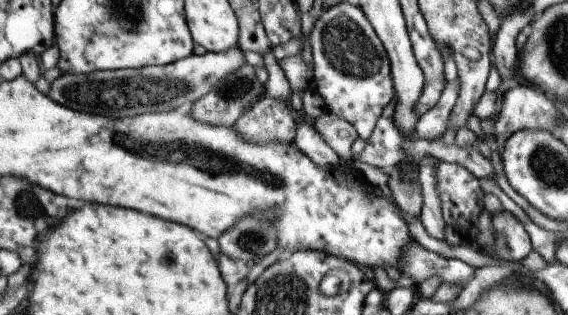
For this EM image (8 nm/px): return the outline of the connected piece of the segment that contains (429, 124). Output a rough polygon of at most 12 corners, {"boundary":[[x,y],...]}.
{"boundary":[[460,78],[447,81],[438,105],[421,117],[412,139],[430,141],[446,133],[457,104]]}

